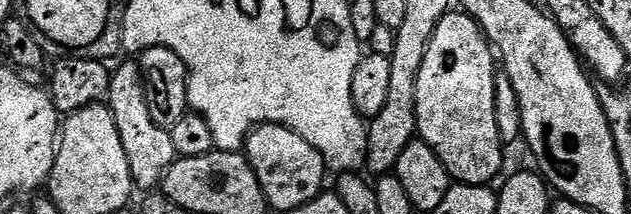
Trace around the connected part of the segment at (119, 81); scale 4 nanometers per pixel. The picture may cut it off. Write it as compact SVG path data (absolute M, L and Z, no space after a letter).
M131 61L114 68L109 106L113 121L117 121L117 133L121 133L121 145L125 145L125 157L129 157L132 184L136 188L158 188L167 175L167 170L175 164L177 156L170 130L157 125L157 121L153 121L153 113L149 113L147 85L143 81L143 71L138 62Z

